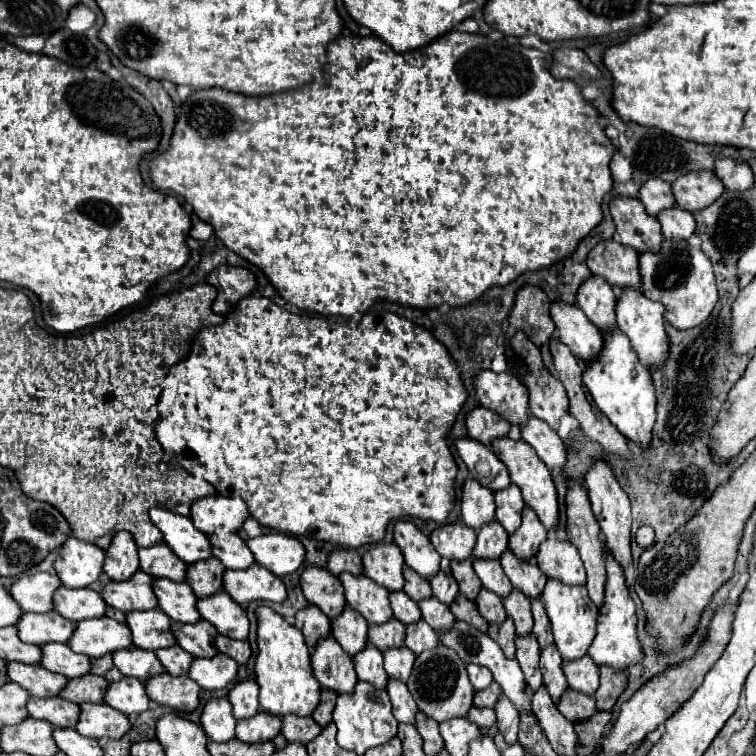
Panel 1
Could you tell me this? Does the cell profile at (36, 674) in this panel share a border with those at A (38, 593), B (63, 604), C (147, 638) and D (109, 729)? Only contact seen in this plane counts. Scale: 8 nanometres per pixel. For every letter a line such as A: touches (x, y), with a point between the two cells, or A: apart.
A: apart
B: apart
C: apart
D: apart

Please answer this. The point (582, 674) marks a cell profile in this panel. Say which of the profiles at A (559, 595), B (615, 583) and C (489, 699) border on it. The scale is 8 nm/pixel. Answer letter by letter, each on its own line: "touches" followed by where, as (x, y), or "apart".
A: touches (575, 658)
B: touches (592, 659)
C: apart

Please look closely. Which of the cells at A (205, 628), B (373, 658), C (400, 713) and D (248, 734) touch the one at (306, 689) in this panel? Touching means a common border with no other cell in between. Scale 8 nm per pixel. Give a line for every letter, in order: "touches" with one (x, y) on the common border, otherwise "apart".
A: apart
B: apart
C: apart
D: touches (270, 713)

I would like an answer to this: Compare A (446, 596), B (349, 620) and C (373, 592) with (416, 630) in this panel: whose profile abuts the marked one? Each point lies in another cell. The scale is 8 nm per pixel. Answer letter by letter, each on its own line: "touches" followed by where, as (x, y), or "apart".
A: apart
B: apart
C: apart

